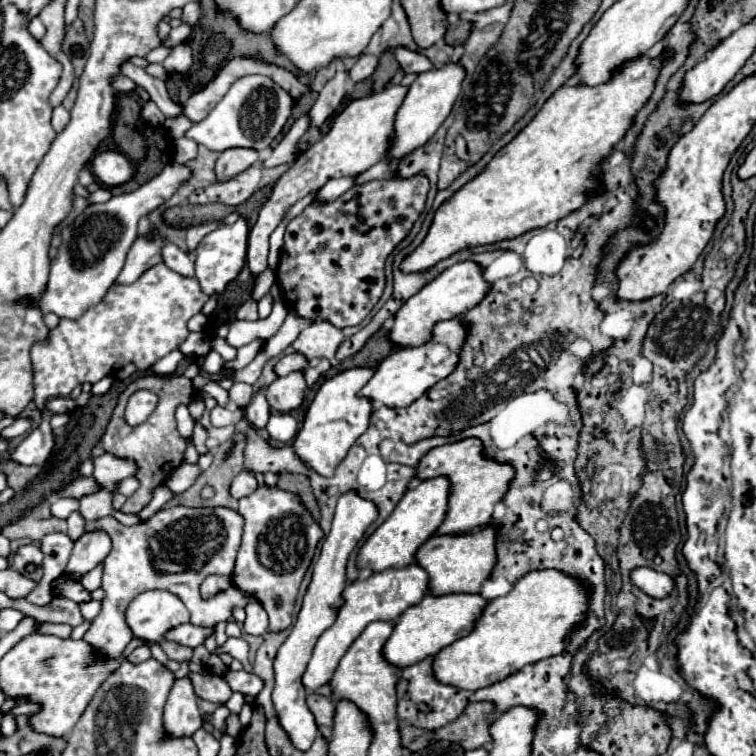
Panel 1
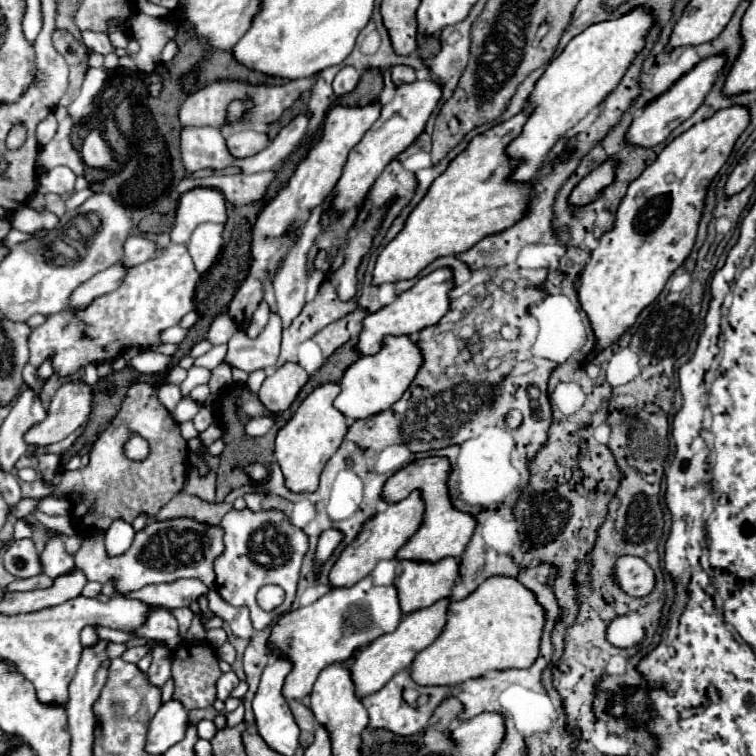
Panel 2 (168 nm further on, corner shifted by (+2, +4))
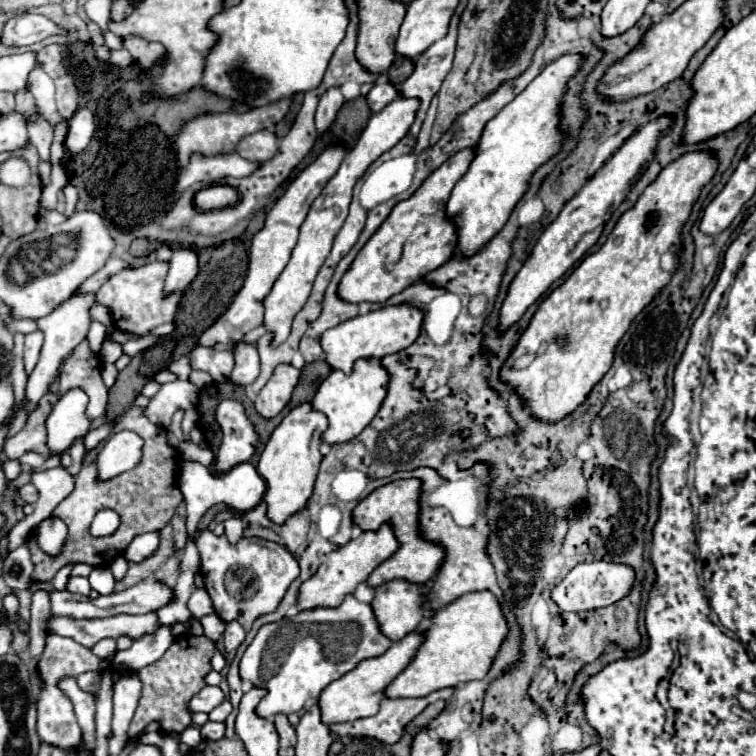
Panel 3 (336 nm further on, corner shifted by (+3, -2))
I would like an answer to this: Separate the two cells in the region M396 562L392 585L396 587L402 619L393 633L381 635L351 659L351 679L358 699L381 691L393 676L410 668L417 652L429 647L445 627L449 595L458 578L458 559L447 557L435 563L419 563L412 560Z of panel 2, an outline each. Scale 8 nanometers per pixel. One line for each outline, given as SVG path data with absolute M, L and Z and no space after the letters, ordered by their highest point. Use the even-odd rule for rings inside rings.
M447 557L435 563L419 563L418 561L402 560L395 563L395 578L393 587L396 587L397 598L402 616L431 607L441 599L449 598L451 590L458 578L458 559Z
M449 598L441 599L431 607L425 607L425 609L419 609L419 611L413 611L413 613L402 616L401 622L398 623L397 629L393 633L381 635L373 643L369 643L367 647L361 649L358 654L354 654L351 659L350 670L354 693L358 699L381 691L393 676L410 668L410 663L413 663L417 652L429 647L443 631L449 602Z

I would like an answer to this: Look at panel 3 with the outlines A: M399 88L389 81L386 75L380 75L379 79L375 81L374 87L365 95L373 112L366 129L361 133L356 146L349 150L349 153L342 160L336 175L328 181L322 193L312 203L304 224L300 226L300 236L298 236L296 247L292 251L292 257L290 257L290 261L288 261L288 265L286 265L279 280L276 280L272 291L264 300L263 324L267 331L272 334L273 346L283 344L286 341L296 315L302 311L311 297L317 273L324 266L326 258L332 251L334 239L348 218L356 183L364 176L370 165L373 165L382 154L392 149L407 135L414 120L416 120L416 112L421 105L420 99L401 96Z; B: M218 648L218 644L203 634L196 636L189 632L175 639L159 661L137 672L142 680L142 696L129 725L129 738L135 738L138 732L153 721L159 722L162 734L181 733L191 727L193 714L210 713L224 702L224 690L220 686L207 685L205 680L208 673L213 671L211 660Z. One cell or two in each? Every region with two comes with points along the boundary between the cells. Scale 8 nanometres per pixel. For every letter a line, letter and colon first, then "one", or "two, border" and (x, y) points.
A: two, border (400, 96), (398, 95), (380, 110), (373, 113)
B: two, border (206, 685), (188, 704), (193, 713)

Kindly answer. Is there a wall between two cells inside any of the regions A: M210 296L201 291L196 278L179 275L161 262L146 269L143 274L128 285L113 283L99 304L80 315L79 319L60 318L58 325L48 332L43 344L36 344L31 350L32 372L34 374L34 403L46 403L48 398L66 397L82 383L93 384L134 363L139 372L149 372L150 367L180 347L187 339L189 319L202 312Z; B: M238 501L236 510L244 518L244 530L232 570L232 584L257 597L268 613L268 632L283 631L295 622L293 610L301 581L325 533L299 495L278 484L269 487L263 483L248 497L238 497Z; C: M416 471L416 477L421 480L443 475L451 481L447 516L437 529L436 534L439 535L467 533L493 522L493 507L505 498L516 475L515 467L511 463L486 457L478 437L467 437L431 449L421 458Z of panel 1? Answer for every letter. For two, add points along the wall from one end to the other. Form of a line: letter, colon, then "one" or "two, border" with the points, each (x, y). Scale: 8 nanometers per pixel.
A: one
B: one
C: one

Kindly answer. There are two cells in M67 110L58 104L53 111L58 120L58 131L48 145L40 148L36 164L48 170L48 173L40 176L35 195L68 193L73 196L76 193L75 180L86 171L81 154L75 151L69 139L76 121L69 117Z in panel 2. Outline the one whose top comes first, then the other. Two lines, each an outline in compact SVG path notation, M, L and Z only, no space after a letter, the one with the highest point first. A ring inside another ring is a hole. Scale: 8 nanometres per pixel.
M58 104L53 114L58 120L58 131L45 147L40 148L36 164L46 170L53 169L57 166L67 166L77 175L84 175L86 168L82 161L81 154L73 148L70 141L70 133L76 121L73 121L69 114L68 108Z
M57 166L48 170L45 176L40 176L39 185L35 195L47 195L47 193L58 193L74 195L76 193L75 180L77 175L67 166Z

